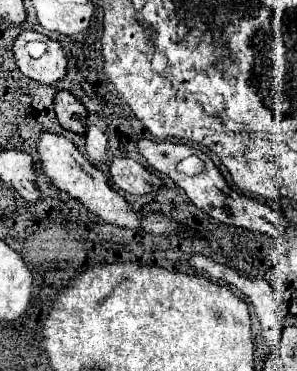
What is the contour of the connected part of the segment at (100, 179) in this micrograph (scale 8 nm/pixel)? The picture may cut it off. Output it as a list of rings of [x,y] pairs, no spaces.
[[[42,131],[40,137],[38,137],[38,147],[36,147],[34,161],[36,161],[36,165],[40,165],[42,173],[50,179],[50,183],[56,189],[60,189],[60,191],[68,193],[70,197],[78,199],[88,211],[100,215],[108,223],[122,225],[122,227],[128,227],[128,229],[142,227],[142,229],[152,231],[152,233],[166,233],[166,231],[176,233],[180,229],[178,223],[170,221],[168,217],[164,217],[160,213],[150,213],[150,215],[134,213],[130,209],[130,205],[108,185],[108,177],[102,171],[98,171],[96,167],[92,167],[92,163],[82,157],[82,153],[74,147],[74,143],[70,143],[62,135],[52,135],[48,131]]]

